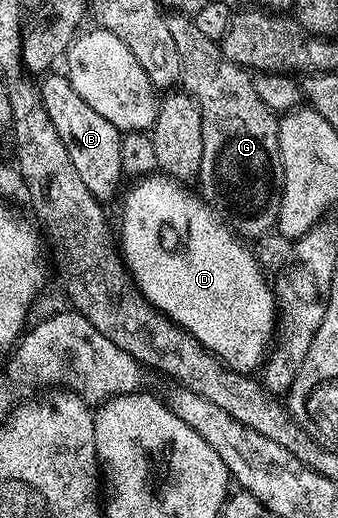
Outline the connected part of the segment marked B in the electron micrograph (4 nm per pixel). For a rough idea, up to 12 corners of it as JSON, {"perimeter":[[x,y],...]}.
{"perimeter":[[63,73],[39,83],[46,116],[95,198],[122,179],[121,131]]}

